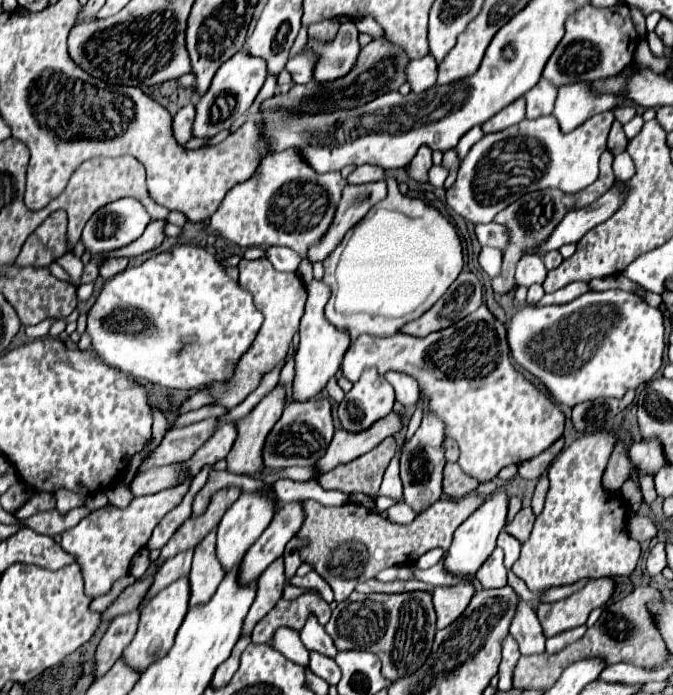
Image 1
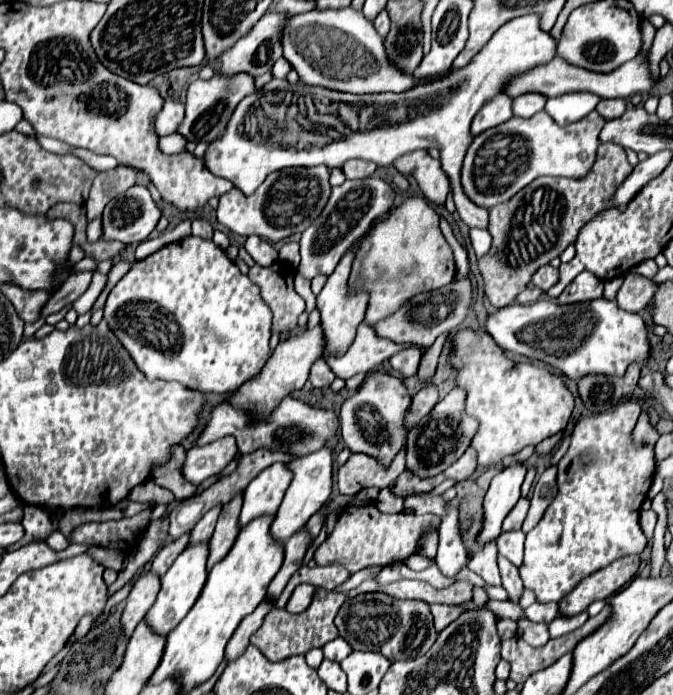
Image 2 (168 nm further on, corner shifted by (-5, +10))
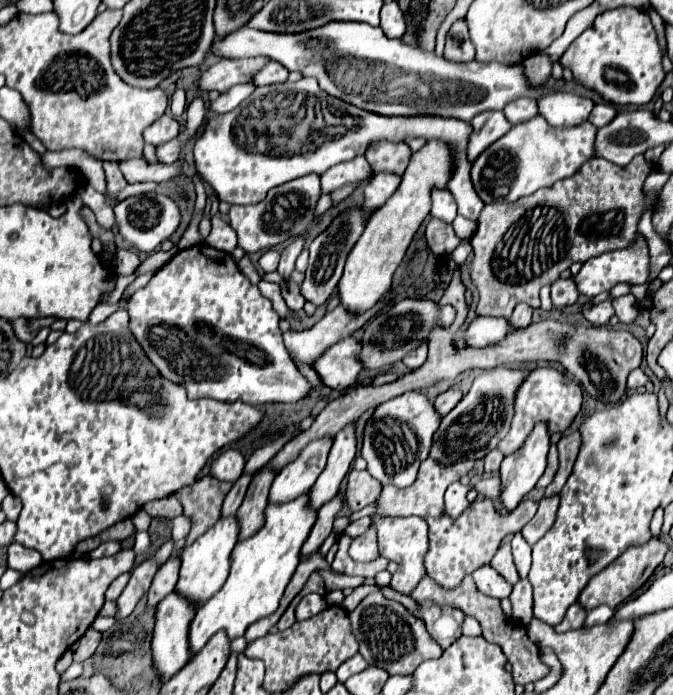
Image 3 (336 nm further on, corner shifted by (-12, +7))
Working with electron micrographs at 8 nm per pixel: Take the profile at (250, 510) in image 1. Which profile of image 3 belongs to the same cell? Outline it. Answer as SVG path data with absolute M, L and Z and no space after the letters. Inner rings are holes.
M328 438L314 440L302 450L296 462L284 466L276 474L270 486L270 494L268 494L270 504L282 504L282 502L294 500L296 496L306 494L316 482L318 474L324 470L330 446L332 446L332 440Z

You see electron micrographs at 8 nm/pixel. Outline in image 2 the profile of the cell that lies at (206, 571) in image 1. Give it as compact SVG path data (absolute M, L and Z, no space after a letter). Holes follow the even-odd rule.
M237 493L233 497L233 501L229 501L227 505L223 505L223 511L219 515L215 533L209 541L211 553L209 553L209 561L207 561L207 569L211 569L211 565L215 565L217 561L221 561L221 557L225 557L225 553L229 553L229 549L233 547L237 535L239 535L239 511L243 505L243 493Z

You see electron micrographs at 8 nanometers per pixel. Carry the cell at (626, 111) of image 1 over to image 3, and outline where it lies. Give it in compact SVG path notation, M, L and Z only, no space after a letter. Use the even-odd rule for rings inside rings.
M604 102L604 104L596 104L594 106L594 110L592 110L592 114L590 114L588 120L592 124L596 124L598 128L602 128L604 124L610 124L614 120L614 116L616 116L616 108L612 104Z

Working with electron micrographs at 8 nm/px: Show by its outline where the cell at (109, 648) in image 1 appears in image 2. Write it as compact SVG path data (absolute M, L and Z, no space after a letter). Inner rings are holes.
M151 571L143 573L139 577L139 581L133 585L133 589L127 597L127 607L121 617L121 623L123 623L123 629L127 635L133 633L133 629L143 619L147 609L155 603L159 589L161 589L161 579L159 579L159 575L155 575Z

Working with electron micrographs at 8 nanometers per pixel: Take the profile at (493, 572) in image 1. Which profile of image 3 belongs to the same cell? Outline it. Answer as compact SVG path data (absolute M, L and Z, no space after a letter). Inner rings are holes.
M484 564L480 566L474 574L472 574L476 586L480 592L488 594L488 596L494 596L498 600L502 598L508 598L508 594L512 592L512 586L490 566L490 564Z

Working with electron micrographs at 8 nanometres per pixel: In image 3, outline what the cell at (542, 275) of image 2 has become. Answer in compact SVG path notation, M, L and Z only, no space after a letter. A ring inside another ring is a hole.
M558 278L550 288L552 288L552 302L556 308L564 308L578 300L578 290L572 278Z

